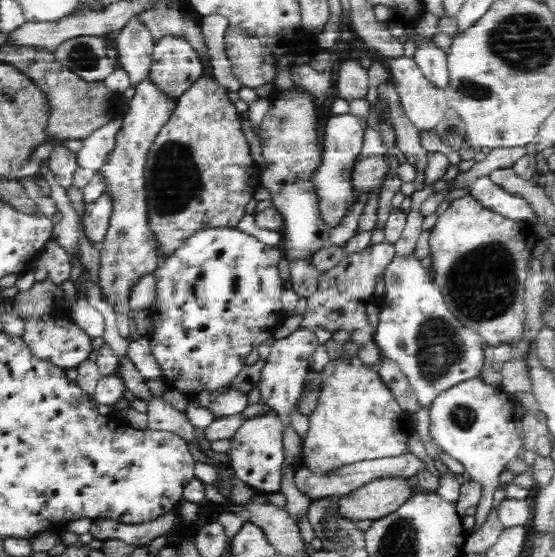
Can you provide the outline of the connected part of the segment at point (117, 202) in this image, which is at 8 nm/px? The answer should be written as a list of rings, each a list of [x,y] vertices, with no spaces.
[[[149,78],[137,84],[129,109],[122,117],[121,129],[115,133],[115,147],[107,155],[105,164],[97,170],[106,180],[105,195],[112,199],[112,215],[106,237],[99,246],[99,275],[97,284],[105,304],[112,308],[127,305],[135,283],[153,274],[162,263],[156,251],[157,236],[149,228],[145,165],[150,147],[159,130],[169,121],[176,101],[167,98]]]

